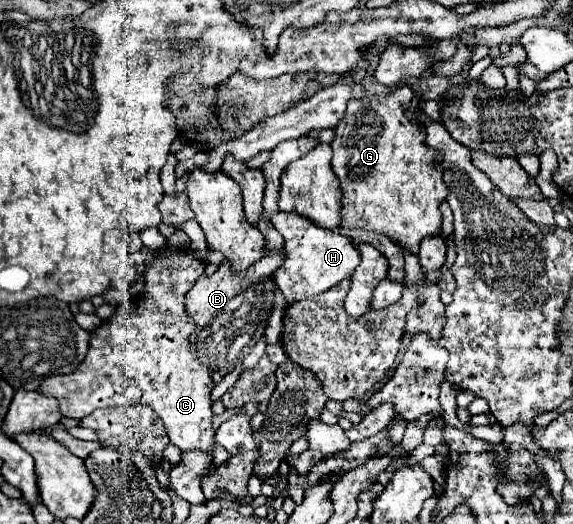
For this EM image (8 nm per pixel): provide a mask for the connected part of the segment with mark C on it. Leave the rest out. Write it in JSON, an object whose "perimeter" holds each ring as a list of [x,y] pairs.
{"perimeter":[[[186,249],[174,251],[170,257],[154,257],[146,269],[146,291],[142,297],[134,299],[126,309],[121,306],[115,308],[114,314],[108,319],[108,323],[96,327],[90,333],[90,349],[84,361],[68,375],[56,375],[44,381],[40,385],[40,393],[46,397],[54,397],[58,401],[60,413],[64,417],[82,419],[88,413],[112,407],[112,405],[136,405],[144,401],[144,405],[152,407],[158,417],[164,421],[166,435],[170,437],[170,443],[176,445],[180,451],[206,451],[212,453],[214,463],[214,429],[212,429],[212,399],[210,391],[214,387],[212,375],[208,373],[208,367],[204,367],[200,361],[196,361],[196,355],[190,351],[190,333],[194,331],[194,325],[184,311],[184,297],[188,289],[198,281],[198,277],[204,275],[204,261],[196,261],[194,255]]]}

